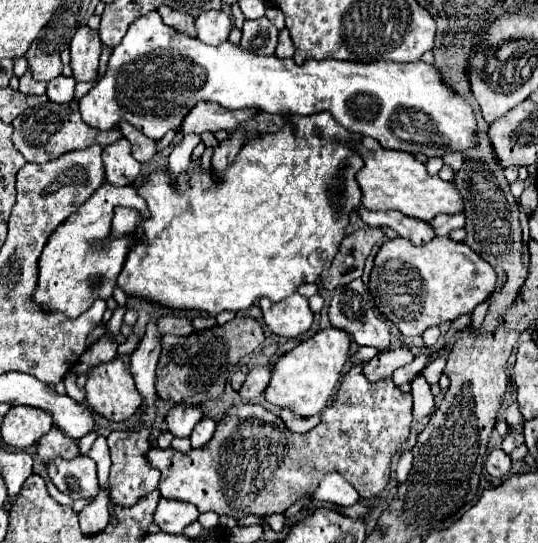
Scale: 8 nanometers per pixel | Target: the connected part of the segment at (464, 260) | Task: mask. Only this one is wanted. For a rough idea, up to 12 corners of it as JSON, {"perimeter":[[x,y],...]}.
{"perimeter":[[386,240],[370,272],[404,336],[472,312],[496,272],[464,242]]}

